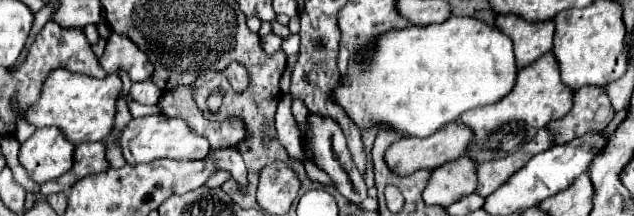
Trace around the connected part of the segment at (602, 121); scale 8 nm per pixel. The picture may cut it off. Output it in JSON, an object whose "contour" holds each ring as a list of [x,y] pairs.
{"contour":[[[582,87],[574,93],[574,107],[562,119],[546,125],[556,133],[556,145],[582,137],[588,131],[602,133],[614,117],[614,107],[606,87]]]}

